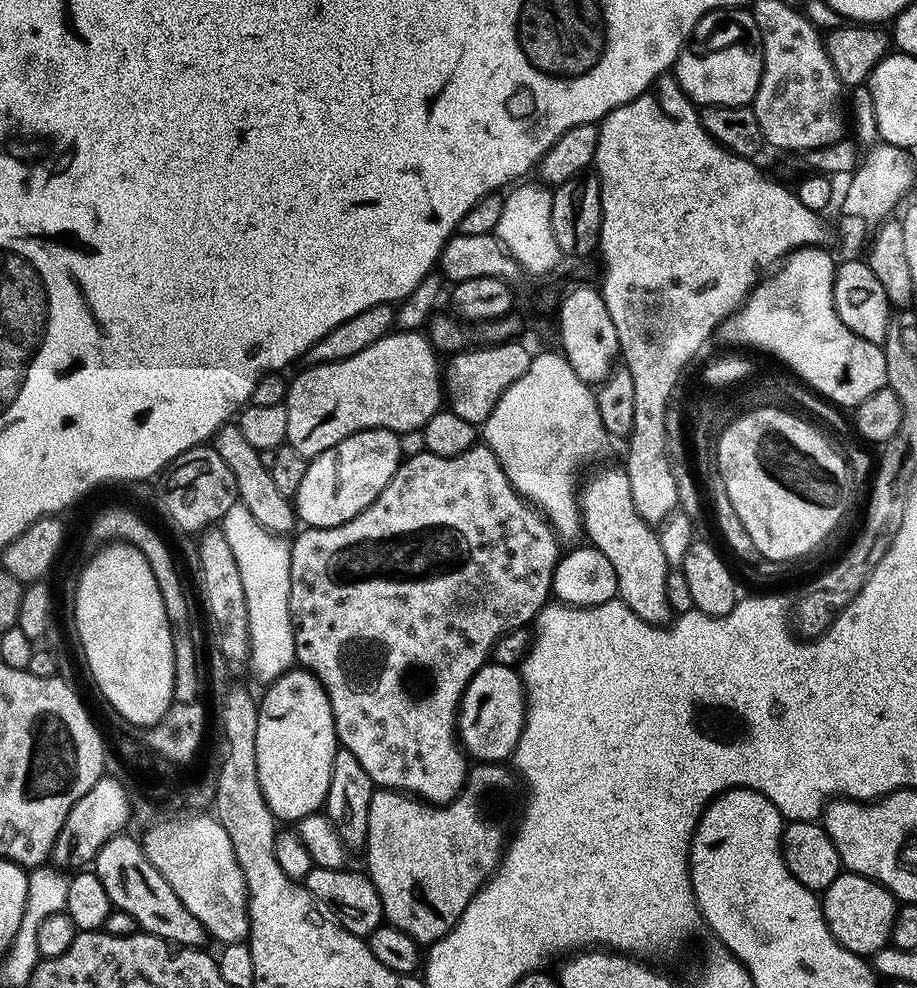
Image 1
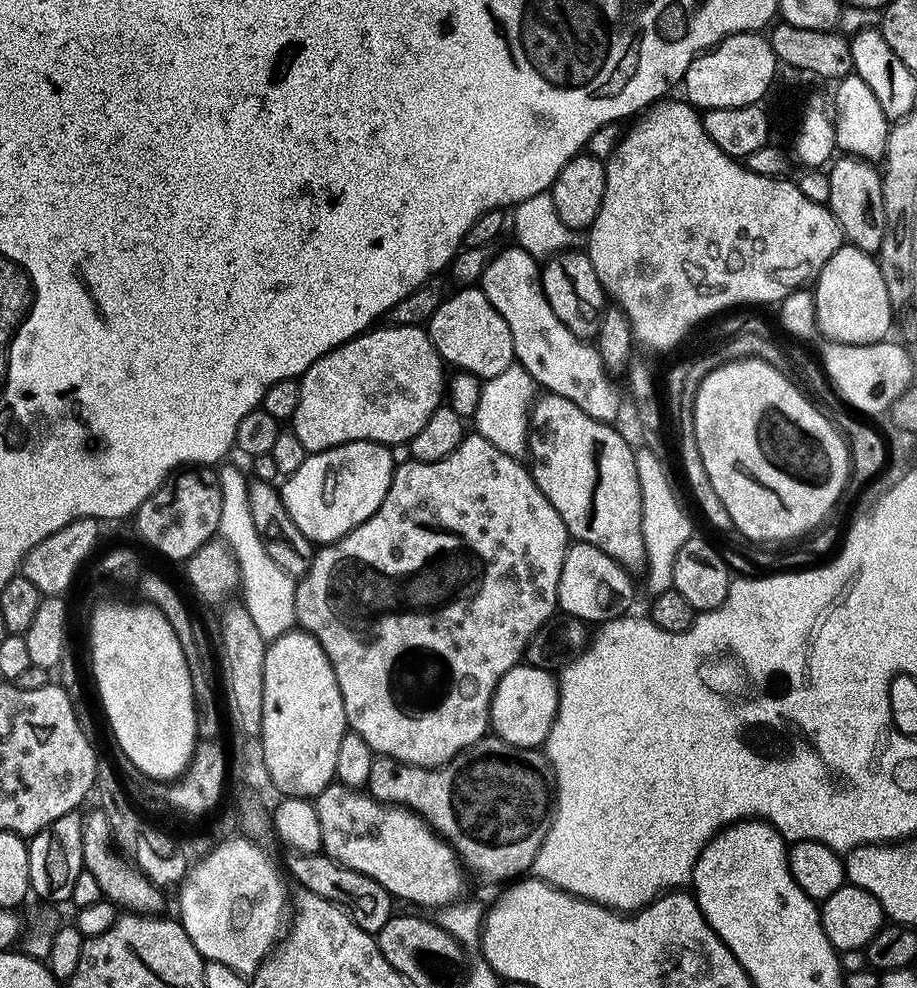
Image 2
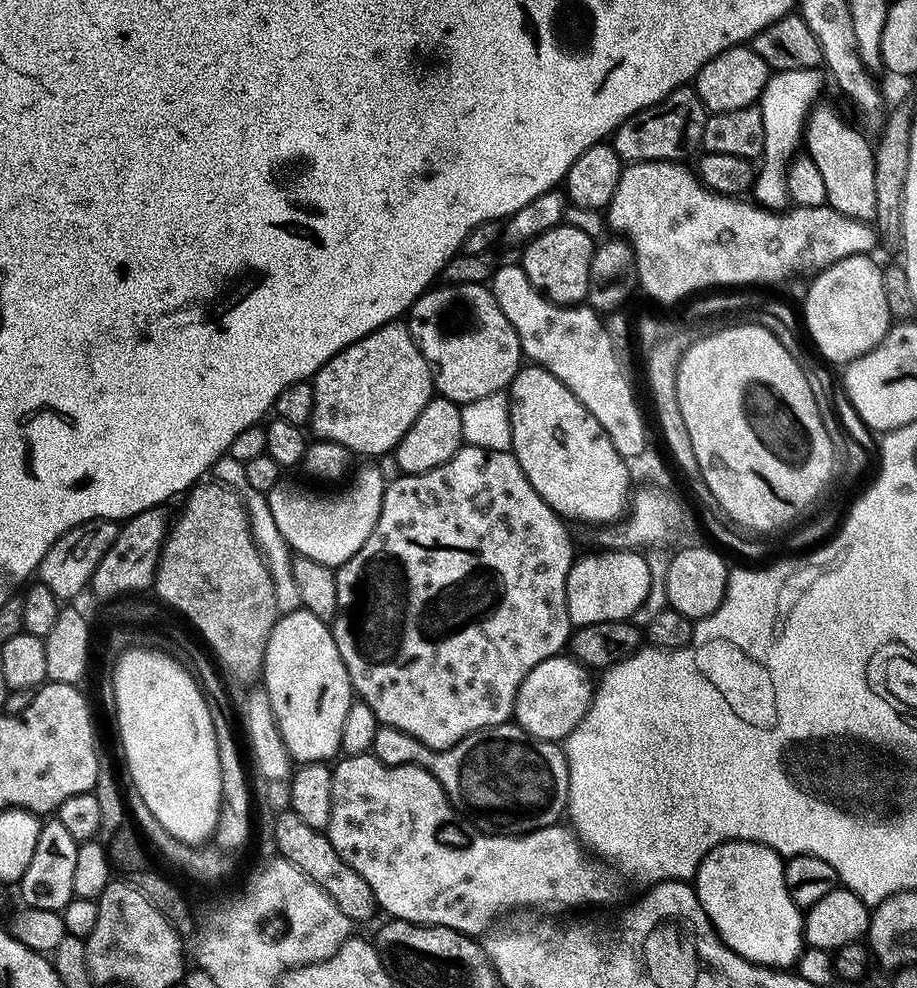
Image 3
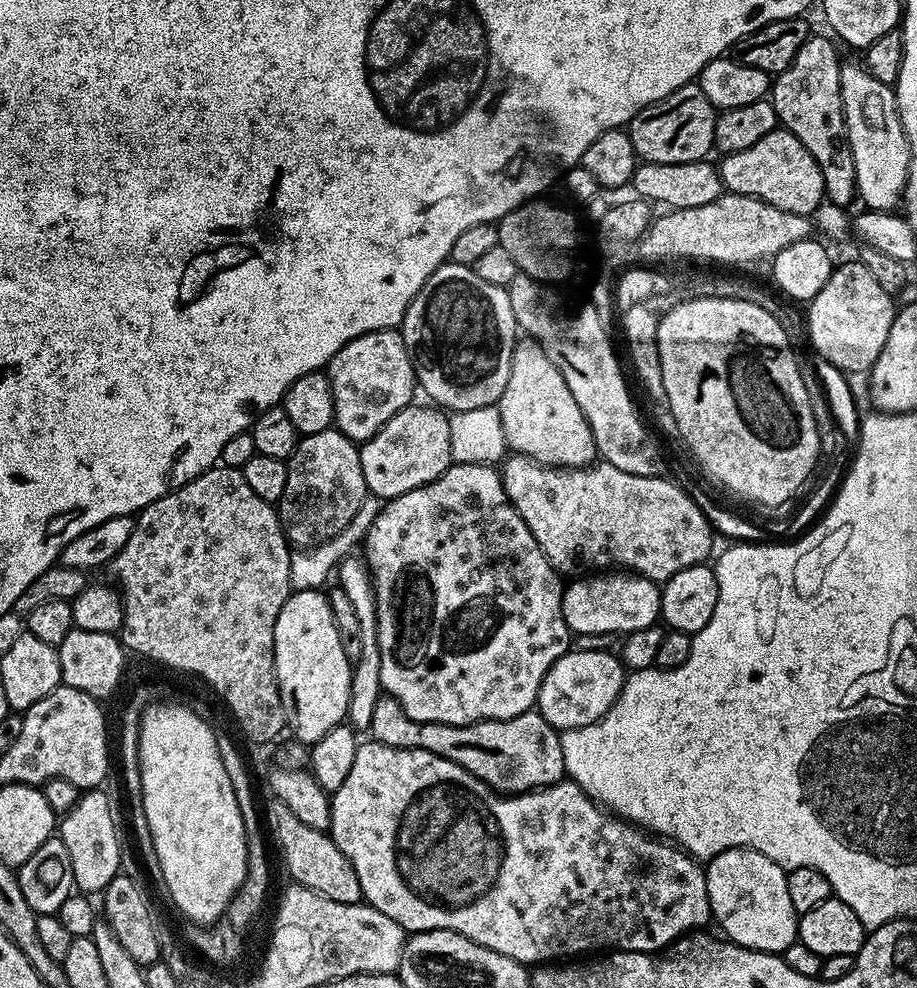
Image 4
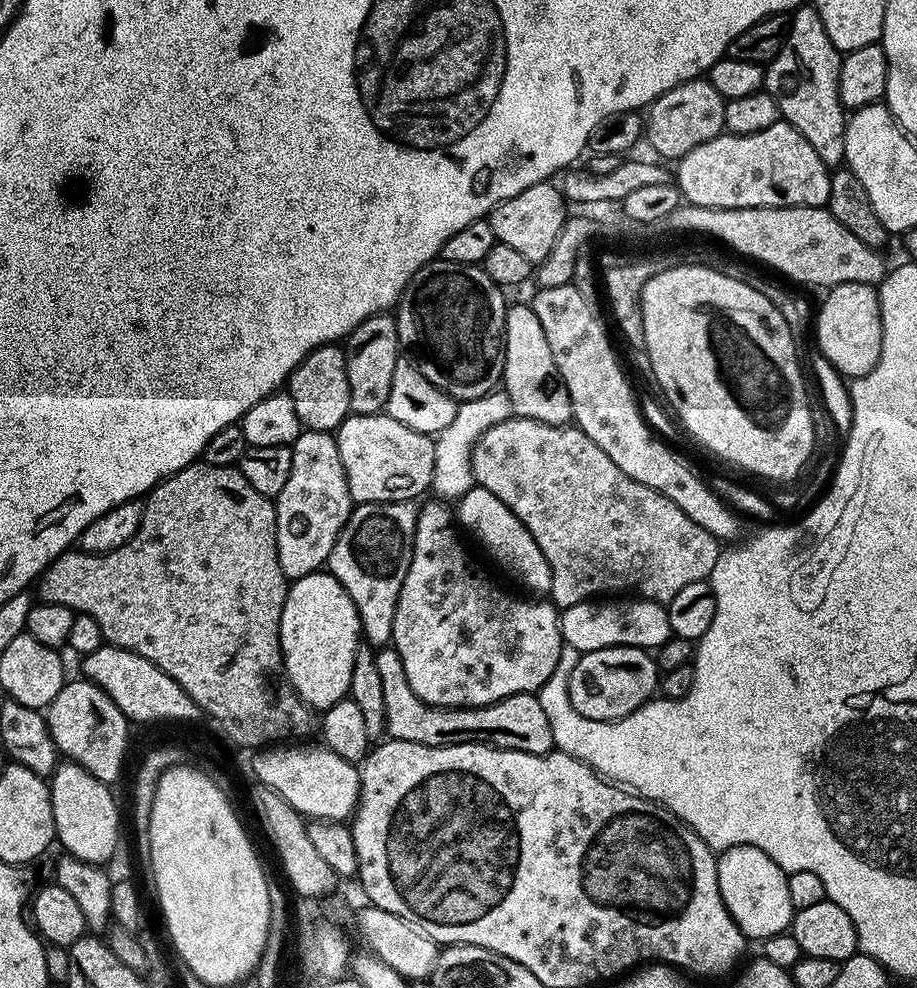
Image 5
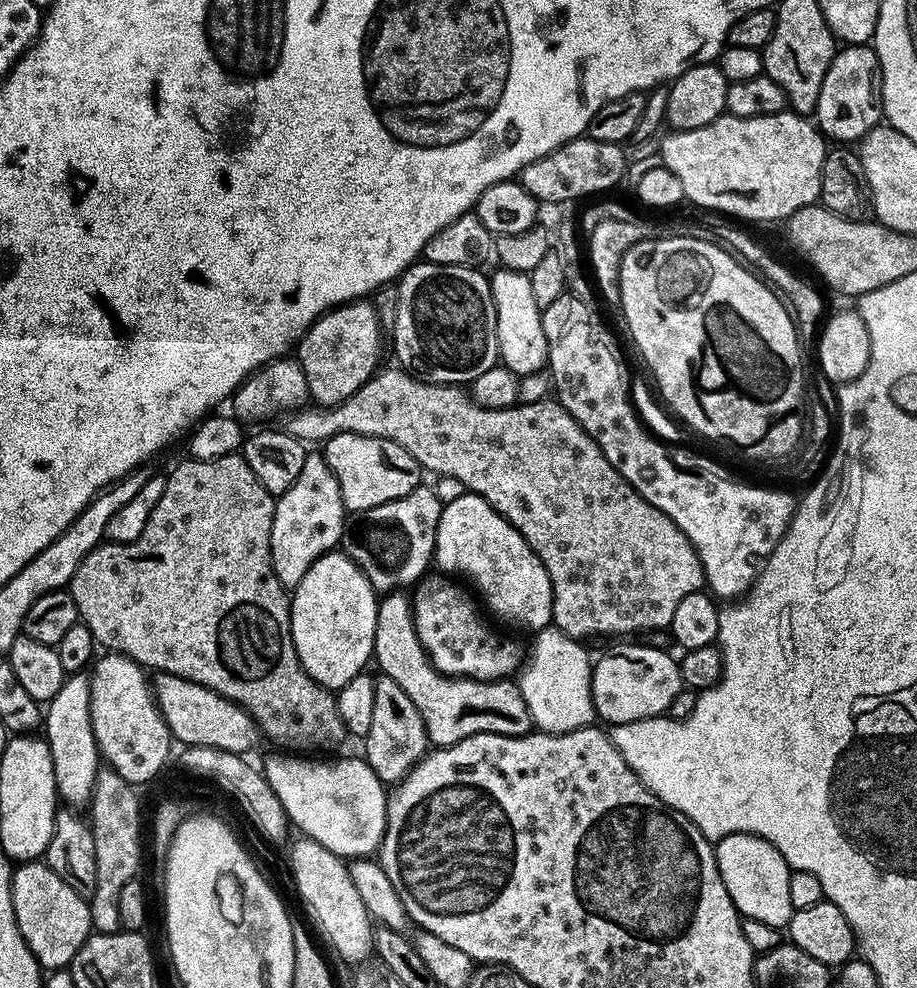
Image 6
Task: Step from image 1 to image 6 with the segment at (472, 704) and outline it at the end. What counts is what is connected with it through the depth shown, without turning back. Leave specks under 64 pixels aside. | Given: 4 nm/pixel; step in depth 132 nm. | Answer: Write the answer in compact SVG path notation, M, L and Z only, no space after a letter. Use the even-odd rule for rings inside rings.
M620 642L617 648L612 648L596 665L590 668L590 683L592 686L592 705L596 708L597 717L605 725L629 724L635 720L649 720L655 716L665 715L674 702L674 697L680 693L682 681L677 657L663 652L660 648L651 648L648 644L632 644L636 642Z

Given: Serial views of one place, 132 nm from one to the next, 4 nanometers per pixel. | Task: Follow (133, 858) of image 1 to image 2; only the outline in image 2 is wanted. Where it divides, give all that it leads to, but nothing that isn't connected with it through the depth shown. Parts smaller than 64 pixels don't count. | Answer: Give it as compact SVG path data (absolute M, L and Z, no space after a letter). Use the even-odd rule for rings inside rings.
M104 811L94 812L83 817L82 826L82 858L84 859L83 871L94 874L101 893L113 904L132 914L146 916L160 916L164 908L165 889L155 884L150 877L131 863L129 865L119 856L114 847L110 822Z

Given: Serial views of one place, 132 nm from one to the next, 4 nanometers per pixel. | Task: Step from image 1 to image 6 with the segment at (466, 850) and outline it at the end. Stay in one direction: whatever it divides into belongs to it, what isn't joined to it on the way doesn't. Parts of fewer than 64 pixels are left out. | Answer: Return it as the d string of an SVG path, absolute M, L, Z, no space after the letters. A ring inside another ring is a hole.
M397 590L381 595L376 606L376 625L374 626L374 646L372 647L374 664L385 676L398 682L414 706L418 706L418 714L422 714L422 722L428 731L429 741L436 748L449 748L451 744L462 742L474 734L502 734L503 736L527 736L533 731L532 715L520 693L519 683L515 679L503 680L470 680L462 676L445 676L432 665L422 642L416 633L412 617L412 601L409 593Z

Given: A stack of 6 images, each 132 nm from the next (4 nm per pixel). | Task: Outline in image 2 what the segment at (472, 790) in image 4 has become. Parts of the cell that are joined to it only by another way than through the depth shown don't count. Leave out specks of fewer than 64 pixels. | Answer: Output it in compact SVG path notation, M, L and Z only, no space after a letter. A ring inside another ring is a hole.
M339 782L326 785L319 796L315 797L314 803L318 810L318 826L322 826L323 855L358 874L366 874L366 878L374 878L374 882L378 882L378 886L386 889L397 901L405 900L420 908L439 910L457 903L463 897L460 895L464 892L466 869L460 863L460 857L451 844L435 832L417 812L375 800L367 791L347 788Z

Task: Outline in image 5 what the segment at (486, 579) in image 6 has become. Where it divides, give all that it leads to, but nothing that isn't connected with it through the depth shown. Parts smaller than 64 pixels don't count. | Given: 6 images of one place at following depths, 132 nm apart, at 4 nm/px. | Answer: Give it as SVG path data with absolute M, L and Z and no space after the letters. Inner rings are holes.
M474 486L466 495L459 497L457 504L460 505L455 505L454 516L465 533L467 533L466 531L473 532L480 539L481 546L502 567L509 568L516 576L521 576L525 586L532 591L529 593L551 593L552 571L550 566L546 562L542 550L538 550L538 542L534 542L530 530L526 530L526 526L522 526L522 522L518 522L518 518L508 509L506 502L494 498L494 494L490 494L490 490Z

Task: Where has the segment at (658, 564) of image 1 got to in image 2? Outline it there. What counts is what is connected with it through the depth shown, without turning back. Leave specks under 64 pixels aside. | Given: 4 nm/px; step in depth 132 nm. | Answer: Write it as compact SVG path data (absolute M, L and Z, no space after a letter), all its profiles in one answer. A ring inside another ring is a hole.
M544 394L533 403L530 409L530 431L528 434L527 455L532 455L532 464L530 463L530 471L534 482L542 490L542 494L546 494L546 498L550 502L550 506L554 506L554 510L558 510L558 514L562 518L562 522L568 528L569 537L575 538L581 544L593 544L598 546L598 550L602 550L606 554L610 554L610 558L614 558L624 568L629 570L640 570L644 566L644 539L642 538L642 498L640 497L640 487L638 486L638 470L636 469L636 453L633 445L628 445L628 440L620 432L612 429L611 423L595 420L590 418L590 414L586 414L578 406L574 406L574 402L570 402L561 396L553 396Z

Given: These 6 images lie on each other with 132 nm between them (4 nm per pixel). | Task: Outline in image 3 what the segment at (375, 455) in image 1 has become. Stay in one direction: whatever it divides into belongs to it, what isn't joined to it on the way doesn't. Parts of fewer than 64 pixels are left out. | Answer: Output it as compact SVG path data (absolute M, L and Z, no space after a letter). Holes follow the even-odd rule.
M364 468L341 492L333 496L319 496L304 488L279 482L266 495L270 514L274 514L274 526L278 526L280 539L293 549L295 555L305 556L333 570L340 567L370 538L382 510L382 498L386 479L376 468Z

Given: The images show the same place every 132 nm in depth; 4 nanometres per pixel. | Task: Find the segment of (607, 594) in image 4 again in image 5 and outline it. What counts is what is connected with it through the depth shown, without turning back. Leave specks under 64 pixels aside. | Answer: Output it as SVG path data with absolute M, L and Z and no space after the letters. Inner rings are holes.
M612 598L609 604L604 602L585 602L575 604L560 612L560 633L565 645L573 647L581 654L602 650L603 648L642 648L655 650L661 648L667 640L672 639L672 627L668 617L668 609L657 600L642 600L639 598Z

